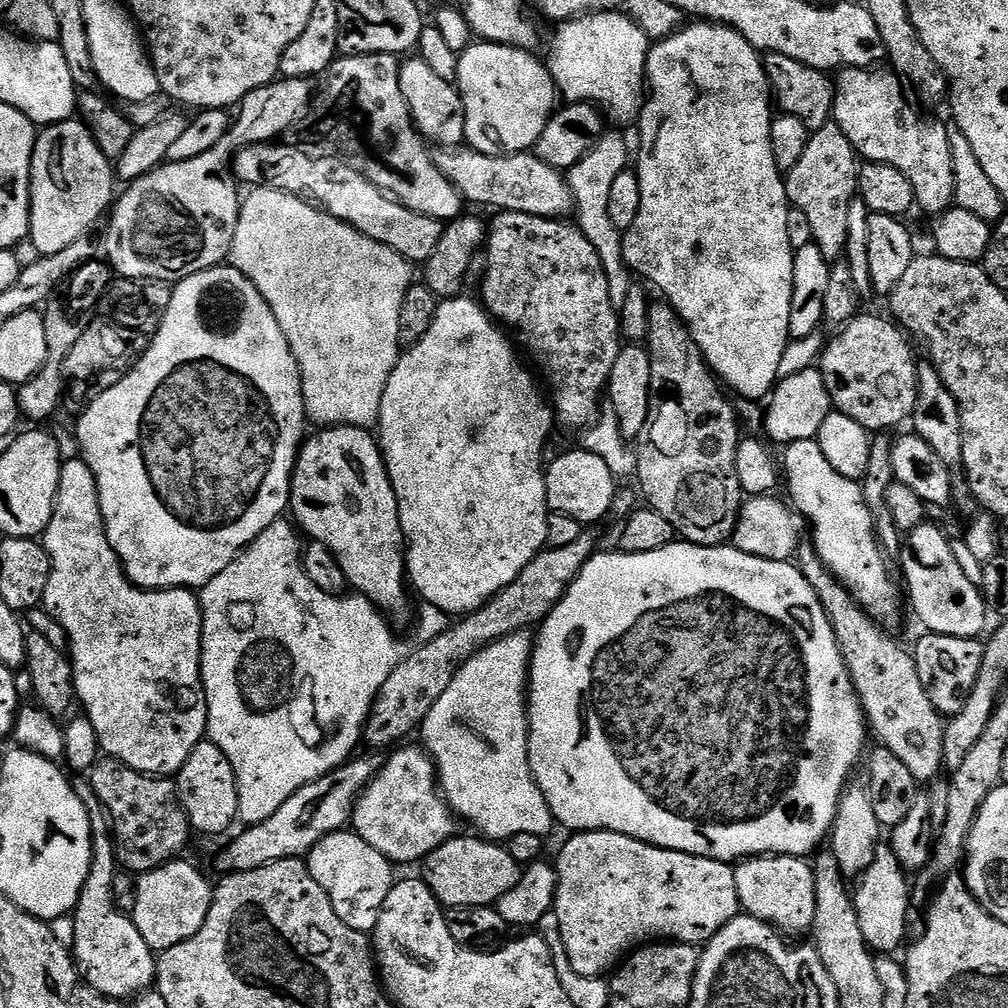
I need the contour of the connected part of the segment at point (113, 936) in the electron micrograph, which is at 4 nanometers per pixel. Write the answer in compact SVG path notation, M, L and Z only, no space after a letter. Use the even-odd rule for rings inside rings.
M77 779L74 787L78 798L82 798L92 817L92 865L74 909L74 942L70 951L87 987L103 996L127 1001L139 996L141 992L149 991L155 985L158 956L150 946L146 946L142 934L138 934L138 926L134 926L131 915L116 908L114 878L118 863L109 818L101 811L99 799L87 779Z

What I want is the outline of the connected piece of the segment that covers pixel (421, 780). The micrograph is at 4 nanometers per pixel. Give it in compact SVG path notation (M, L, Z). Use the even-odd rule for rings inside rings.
M400 746L372 777L352 811L351 831L362 837L393 865L423 861L457 835L458 817L440 791L436 766L423 747Z

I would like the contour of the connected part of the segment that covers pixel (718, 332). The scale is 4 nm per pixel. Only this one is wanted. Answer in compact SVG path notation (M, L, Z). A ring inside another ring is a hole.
M692 22L692 25L690 24L691 23L681 27L664 40L655 41L648 51L646 99L638 121L638 129L640 128L640 165L635 165L634 168L636 175L640 177L642 206L638 210L638 218L634 218L634 226L630 226L623 233L624 261L627 264L627 267L631 269L637 277L639 277L639 275L645 276L645 278L648 279L662 295L664 295L661 297L663 297L667 303L671 304L673 310L684 319L684 325L690 330L694 342L700 347L700 353L704 356L705 362L708 364L708 367L712 369L713 373L715 373L729 389L732 387L738 395L744 396L740 398L743 398L748 402L756 402L759 401L759 396L767 397L772 389L776 387L782 376L780 367L784 364L784 351L787 350L788 344L790 345L788 331L790 330L790 302L792 301L792 283L794 282L794 243L792 244L792 236L788 233L788 212L790 213L788 190L785 177L778 170L778 166L774 162L774 150L770 146L770 126L774 119L774 97L770 91L768 75L764 69L764 61L761 53L757 52L754 46L750 46L750 42L746 42L746 38L742 38L742 34L738 34L733 28L728 28L724 24L713 24L711 22Z

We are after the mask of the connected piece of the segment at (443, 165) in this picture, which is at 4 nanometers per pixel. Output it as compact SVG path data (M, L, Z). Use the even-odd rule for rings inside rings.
M471 147L444 150L438 156L440 171L455 184L463 199L470 205L489 204L500 212L521 212L531 216L544 216L548 220L568 218L573 215L574 203L571 186L565 173L542 162L534 154L517 152L486 156Z

